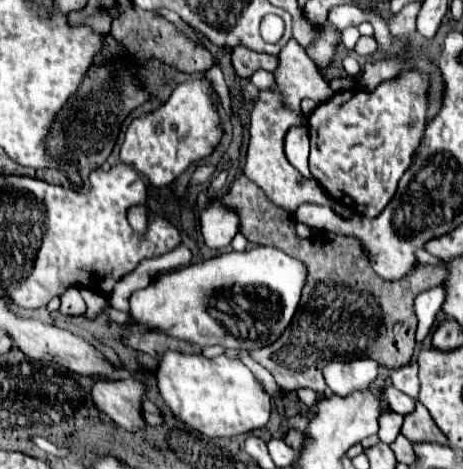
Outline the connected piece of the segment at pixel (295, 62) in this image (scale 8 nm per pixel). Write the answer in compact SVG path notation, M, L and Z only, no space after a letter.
M289 40L287 46L279 52L279 68L273 72L275 84L271 90L259 90L253 112L251 112L251 126L249 126L249 146L247 146L247 158L245 158L245 176L255 182L271 202L281 206L287 212L295 212L301 204L321 204L331 206L333 198L319 186L317 180L305 180L285 158L284 138L292 126L303 126L301 124L301 106L299 102L303 98L311 98L317 104L325 102L333 96L333 90L319 74L315 62L305 54L305 50L295 42Z

